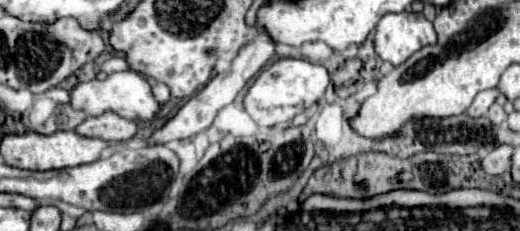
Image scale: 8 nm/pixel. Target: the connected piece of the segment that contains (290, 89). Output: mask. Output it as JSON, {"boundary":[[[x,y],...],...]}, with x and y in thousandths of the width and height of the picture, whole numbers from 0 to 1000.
{"boundary":[[[535,255],[515,299],[508,299],[496,342],[488,342],[488,359],[477,377],[469,411],[469,472],[500,550],[550,532],[596,455],[604,455],[623,411],[631,359],[631,307],[612,273],[596,273],[588,255]]]}

